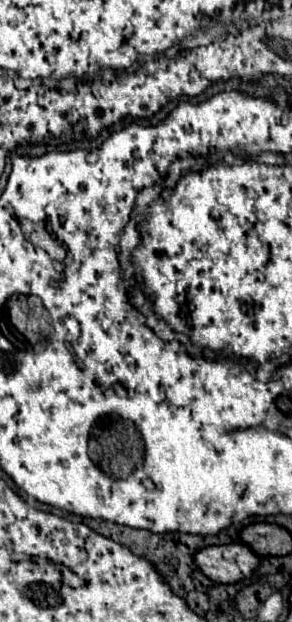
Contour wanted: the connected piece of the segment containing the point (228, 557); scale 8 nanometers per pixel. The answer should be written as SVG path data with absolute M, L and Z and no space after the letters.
M231 543L219 547L213 545L197 553L197 567L211 581L223 585L247 579L259 565L261 559L257 557L257 553L253 553L253 549L243 543Z

